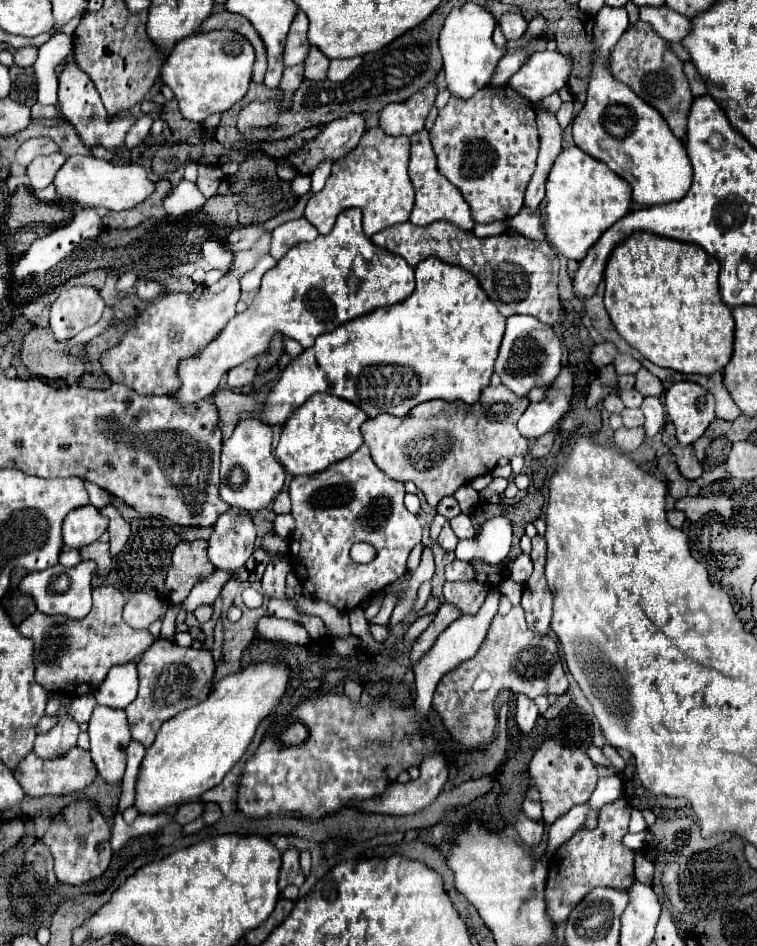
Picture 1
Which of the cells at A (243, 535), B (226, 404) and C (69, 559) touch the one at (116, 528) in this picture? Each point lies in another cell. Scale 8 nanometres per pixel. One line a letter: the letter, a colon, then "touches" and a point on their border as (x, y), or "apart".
A: apart
B: apart
C: apart

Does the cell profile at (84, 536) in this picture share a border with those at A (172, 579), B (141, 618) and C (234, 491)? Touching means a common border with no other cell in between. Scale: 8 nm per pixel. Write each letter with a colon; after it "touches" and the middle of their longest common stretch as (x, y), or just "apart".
A: apart
B: apart
C: apart

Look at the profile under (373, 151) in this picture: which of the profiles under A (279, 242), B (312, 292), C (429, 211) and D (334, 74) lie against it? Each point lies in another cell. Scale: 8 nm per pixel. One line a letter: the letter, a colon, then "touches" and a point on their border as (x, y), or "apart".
A: touches (311, 224)
B: touches (361, 222)
C: touches (410, 179)
D: apart

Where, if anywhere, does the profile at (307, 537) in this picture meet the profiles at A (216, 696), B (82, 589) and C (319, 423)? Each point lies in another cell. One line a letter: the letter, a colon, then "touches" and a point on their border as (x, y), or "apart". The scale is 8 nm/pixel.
A: apart
B: apart
C: touches (329, 464)

